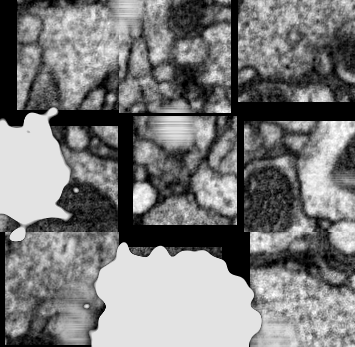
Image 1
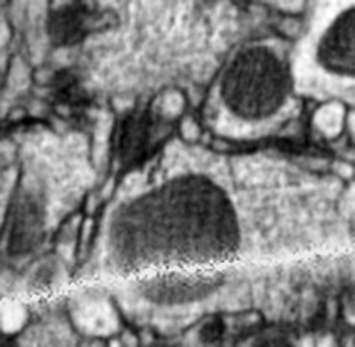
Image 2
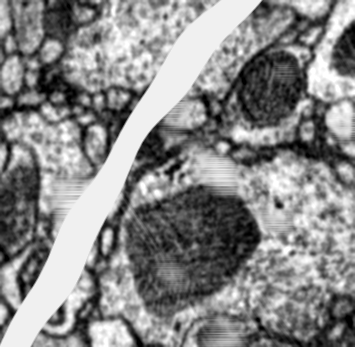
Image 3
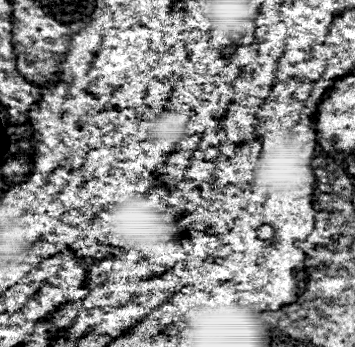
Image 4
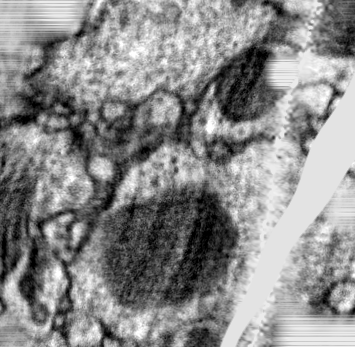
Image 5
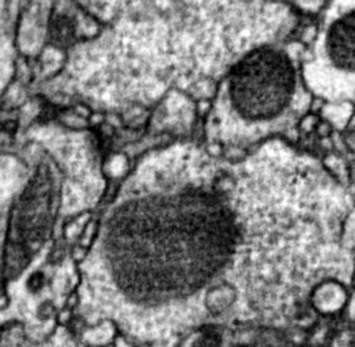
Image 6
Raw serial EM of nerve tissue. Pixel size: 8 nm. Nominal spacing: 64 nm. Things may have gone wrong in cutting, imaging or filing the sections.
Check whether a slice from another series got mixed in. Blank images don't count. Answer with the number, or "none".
4

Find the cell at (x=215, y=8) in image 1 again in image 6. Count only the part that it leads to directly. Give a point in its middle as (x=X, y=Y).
(x=69, y=24)

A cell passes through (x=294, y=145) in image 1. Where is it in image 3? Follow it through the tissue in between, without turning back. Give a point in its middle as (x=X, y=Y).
(x=309, y=38)

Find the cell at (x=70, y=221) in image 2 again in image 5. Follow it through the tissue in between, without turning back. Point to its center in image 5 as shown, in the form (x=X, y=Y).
(x=55, y=233)

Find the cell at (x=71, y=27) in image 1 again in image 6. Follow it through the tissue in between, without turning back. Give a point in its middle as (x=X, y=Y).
(x=80, y=153)

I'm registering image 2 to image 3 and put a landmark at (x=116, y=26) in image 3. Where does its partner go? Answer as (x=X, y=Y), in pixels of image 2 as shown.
(x=126, y=40)

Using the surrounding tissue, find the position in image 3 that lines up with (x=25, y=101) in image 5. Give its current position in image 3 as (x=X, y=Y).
(x=31, y=92)

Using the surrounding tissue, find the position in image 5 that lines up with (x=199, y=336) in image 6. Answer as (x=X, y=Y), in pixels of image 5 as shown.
(x=191, y=340)

